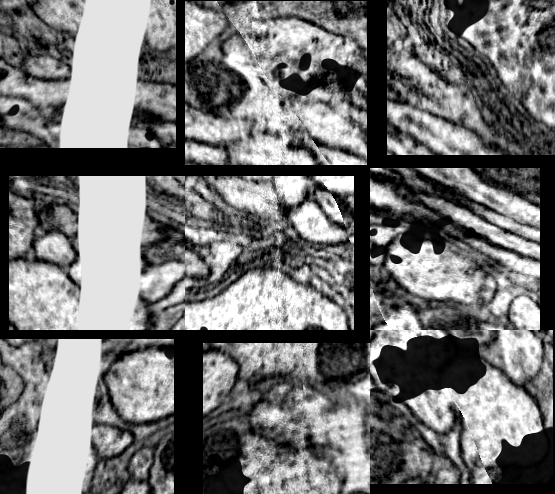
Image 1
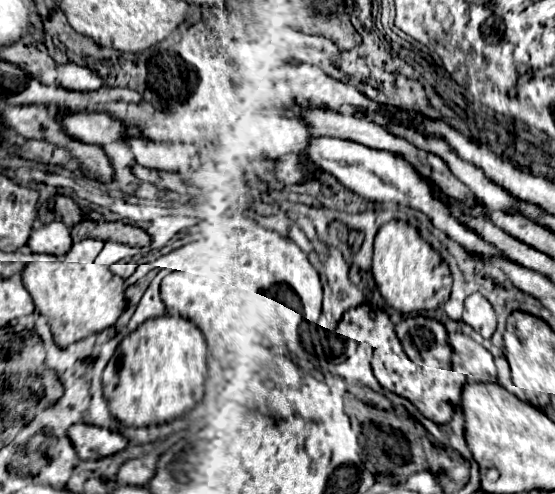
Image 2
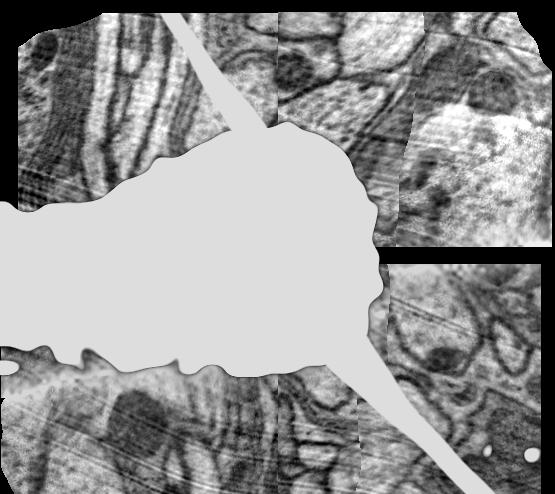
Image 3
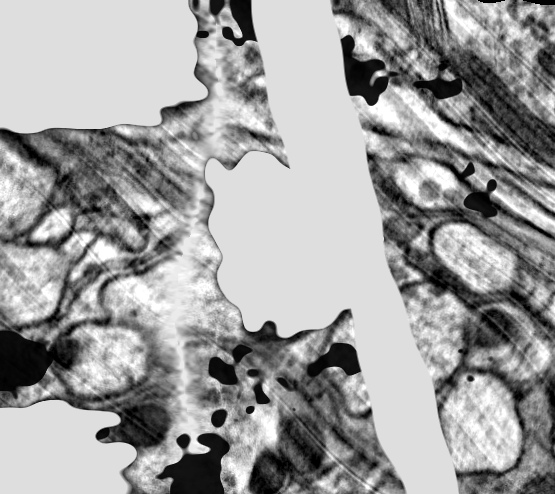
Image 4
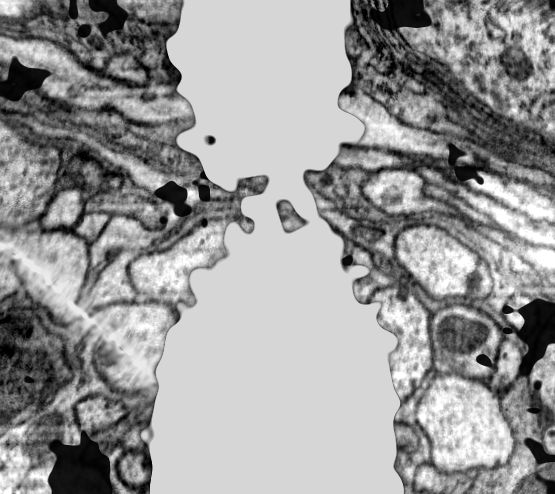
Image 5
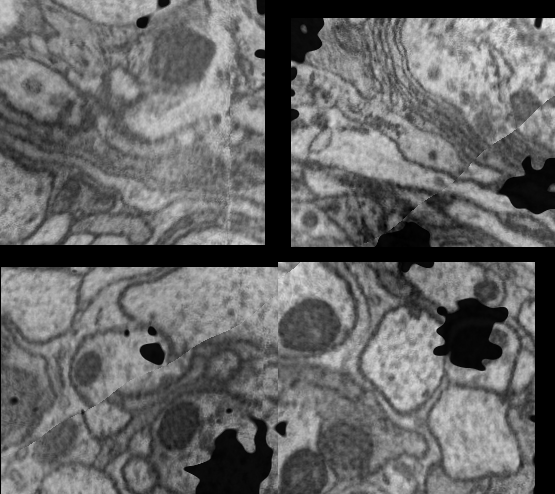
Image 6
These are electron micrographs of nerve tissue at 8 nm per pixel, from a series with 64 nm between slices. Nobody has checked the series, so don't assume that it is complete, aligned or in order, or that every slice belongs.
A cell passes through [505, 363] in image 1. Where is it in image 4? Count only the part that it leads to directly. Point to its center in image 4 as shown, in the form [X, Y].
[537, 361]

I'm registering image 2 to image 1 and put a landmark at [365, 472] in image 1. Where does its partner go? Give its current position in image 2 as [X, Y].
[348, 442]

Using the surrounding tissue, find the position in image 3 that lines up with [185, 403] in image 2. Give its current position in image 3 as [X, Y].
[447, 288]

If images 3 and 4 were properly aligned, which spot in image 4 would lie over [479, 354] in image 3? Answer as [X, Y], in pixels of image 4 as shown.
[58, 386]

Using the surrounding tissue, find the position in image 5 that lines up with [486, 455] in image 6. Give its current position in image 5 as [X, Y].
[478, 444]

